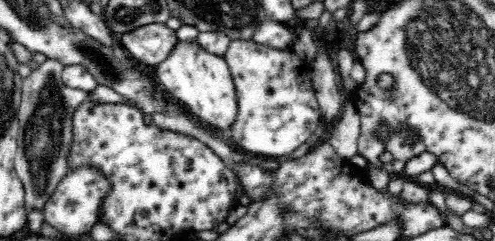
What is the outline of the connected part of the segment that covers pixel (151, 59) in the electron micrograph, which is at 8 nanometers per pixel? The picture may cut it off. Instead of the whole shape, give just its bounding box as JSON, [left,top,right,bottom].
[118,23,179,66]

